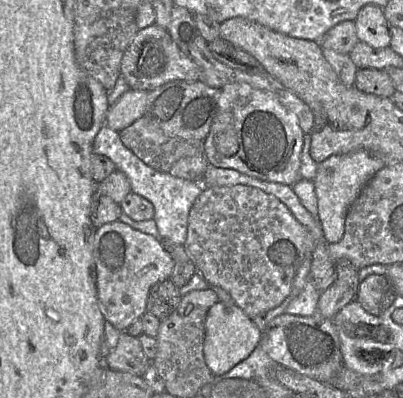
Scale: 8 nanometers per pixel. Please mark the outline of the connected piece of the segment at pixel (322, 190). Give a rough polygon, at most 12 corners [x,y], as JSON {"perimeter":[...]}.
{"perimeter":[[365,150],[318,164],[322,240],[342,239],[349,208],[385,166]]}

